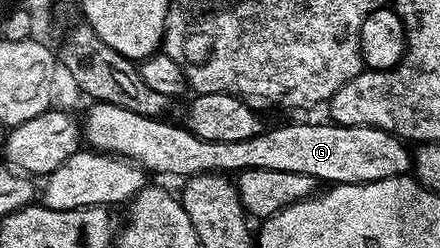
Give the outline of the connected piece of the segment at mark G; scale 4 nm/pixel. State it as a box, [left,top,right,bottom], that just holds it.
[80,101,412,184]

